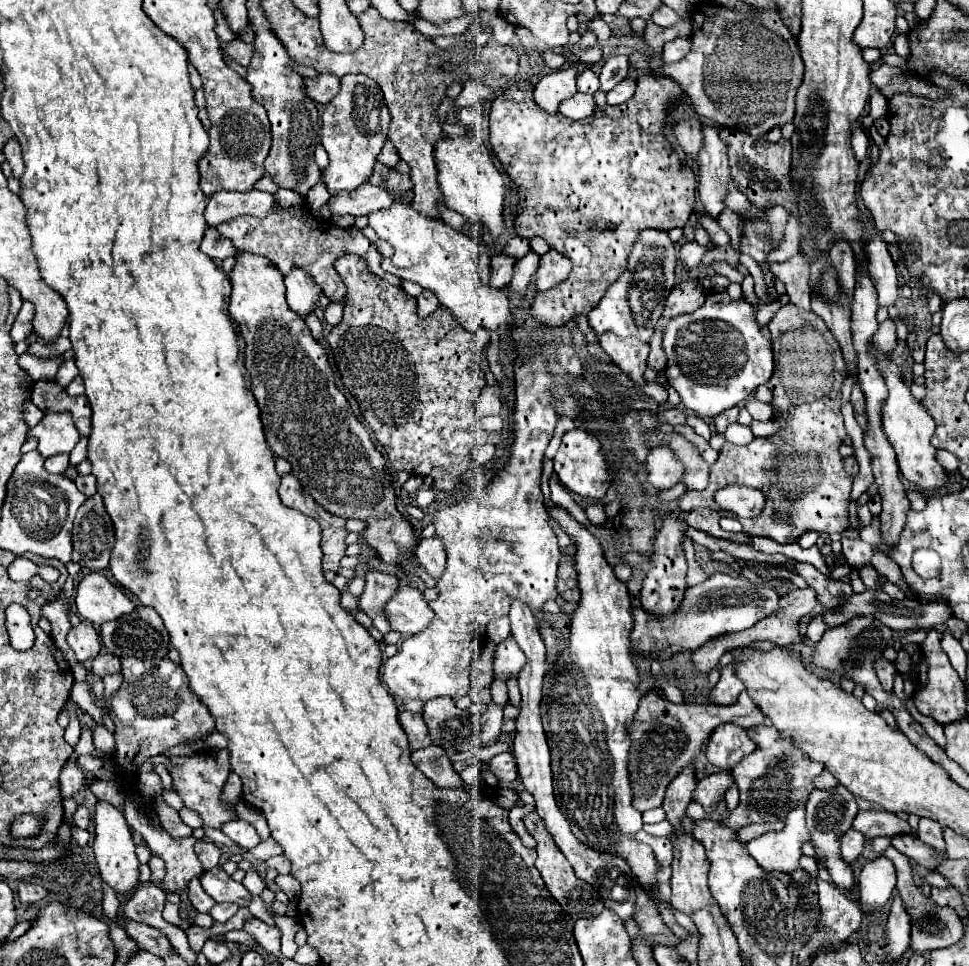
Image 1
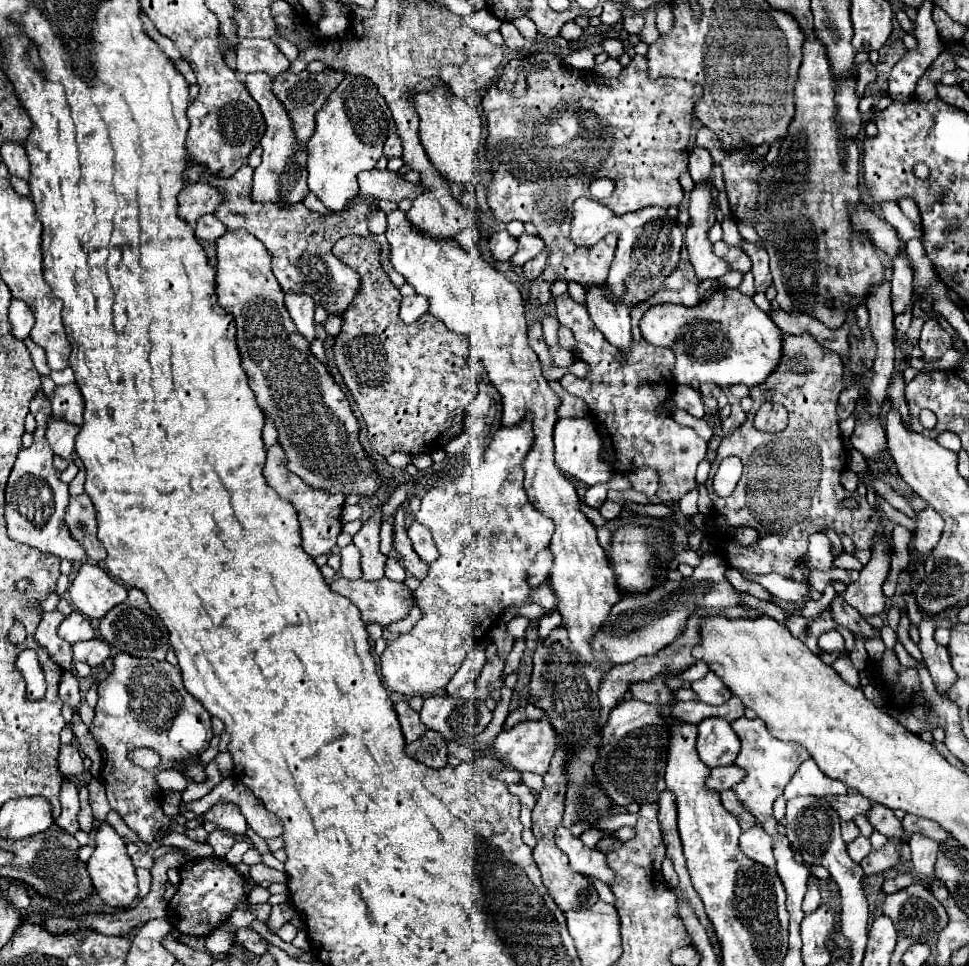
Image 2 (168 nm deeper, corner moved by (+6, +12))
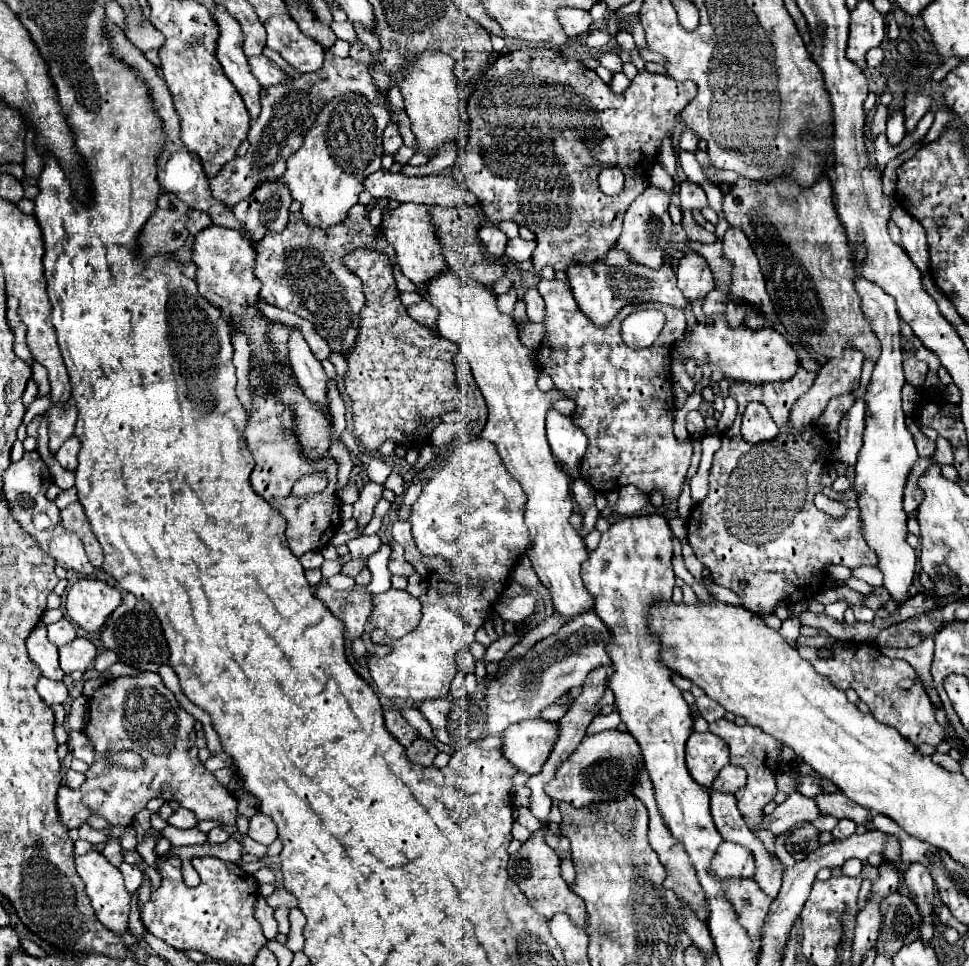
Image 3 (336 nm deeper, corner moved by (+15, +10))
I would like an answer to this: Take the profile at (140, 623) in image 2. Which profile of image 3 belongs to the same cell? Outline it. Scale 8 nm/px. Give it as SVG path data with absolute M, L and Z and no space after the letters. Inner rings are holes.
M126 594L122 604L108 618L108 622L102 630L102 644L108 650L114 650L118 654L120 662L124 662L132 668L138 668L142 672L156 672L162 664L168 664L168 658L170 658L168 642L164 638L160 620L152 612L152 606L148 602L138 600L132 594Z

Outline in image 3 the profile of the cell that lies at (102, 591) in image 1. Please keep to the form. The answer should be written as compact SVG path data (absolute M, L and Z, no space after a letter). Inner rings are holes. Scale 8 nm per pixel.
M84 578L84 580L78 580L68 590L68 596L66 596L66 616L72 622L76 622L82 630L86 630L86 632L98 632L106 624L110 612L120 606L120 602L122 602L122 594L120 594L118 588L108 586L108 584L100 582L100 580L88 580L88 578Z

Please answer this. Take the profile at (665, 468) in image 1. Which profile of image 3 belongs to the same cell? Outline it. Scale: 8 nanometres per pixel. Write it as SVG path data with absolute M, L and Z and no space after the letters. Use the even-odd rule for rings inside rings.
M624 486L618 490L618 502L614 504L614 512L622 516L630 516L640 512L648 504L648 496L640 492L636 486Z

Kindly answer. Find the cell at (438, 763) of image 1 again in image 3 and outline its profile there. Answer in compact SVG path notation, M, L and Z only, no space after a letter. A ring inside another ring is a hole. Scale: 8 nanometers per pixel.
M416 738L414 744L406 748L406 752L408 752L408 760L416 762L420 766L430 766L434 756L438 754L436 746L430 740L424 740L424 738Z

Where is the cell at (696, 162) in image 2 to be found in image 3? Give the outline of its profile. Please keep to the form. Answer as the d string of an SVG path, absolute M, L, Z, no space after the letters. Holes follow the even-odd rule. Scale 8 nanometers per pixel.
M682 184L680 190L680 202L682 202L682 208L688 208L688 210L696 210L696 212L702 212L706 206L708 206L708 198L704 194L704 190L696 184Z

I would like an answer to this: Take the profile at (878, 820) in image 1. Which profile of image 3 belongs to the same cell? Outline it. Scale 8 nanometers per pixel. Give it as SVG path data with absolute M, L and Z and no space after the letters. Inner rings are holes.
M792 792L786 802L778 804L772 814L764 814L764 820L758 824L760 830L768 830L774 836L784 834L796 822L812 822L820 816L818 806L812 798L802 796L800 792Z

